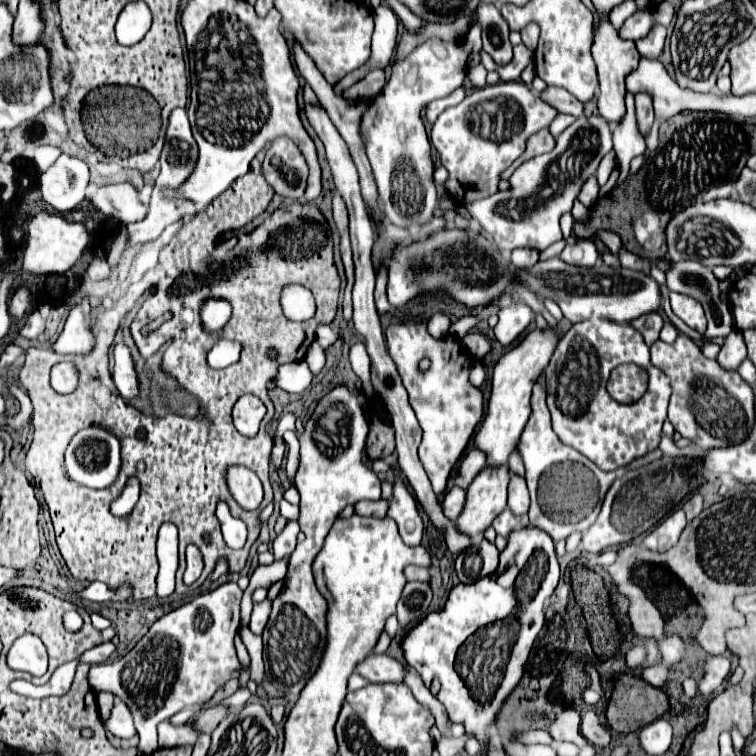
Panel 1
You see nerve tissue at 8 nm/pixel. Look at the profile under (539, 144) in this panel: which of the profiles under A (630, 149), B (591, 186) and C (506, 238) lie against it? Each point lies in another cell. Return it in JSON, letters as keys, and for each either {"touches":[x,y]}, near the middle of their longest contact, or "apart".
{"A":"apart","B":"apart","C":{"touches":[532,157]}}

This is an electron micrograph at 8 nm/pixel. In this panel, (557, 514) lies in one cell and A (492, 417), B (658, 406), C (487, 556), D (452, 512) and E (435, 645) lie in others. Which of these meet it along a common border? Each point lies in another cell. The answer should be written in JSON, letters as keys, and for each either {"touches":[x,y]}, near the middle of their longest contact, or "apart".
{"A":{"touches":[529,414]},"B":{"touches":[567,443]},"C":"apart","D":"apart","E":{"touches":[542,529]}}

